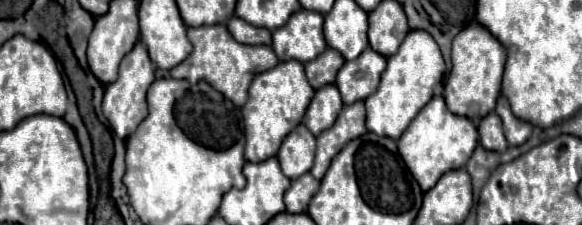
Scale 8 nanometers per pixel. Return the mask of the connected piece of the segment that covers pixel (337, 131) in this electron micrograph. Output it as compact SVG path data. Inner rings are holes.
M355 102L351 106L343 106L343 112L339 114L339 120L327 128L327 132L321 132L317 136L317 154L315 164L311 168L311 174L321 180L331 164L331 160L343 150L343 146L359 138L367 132L365 128L365 104Z

